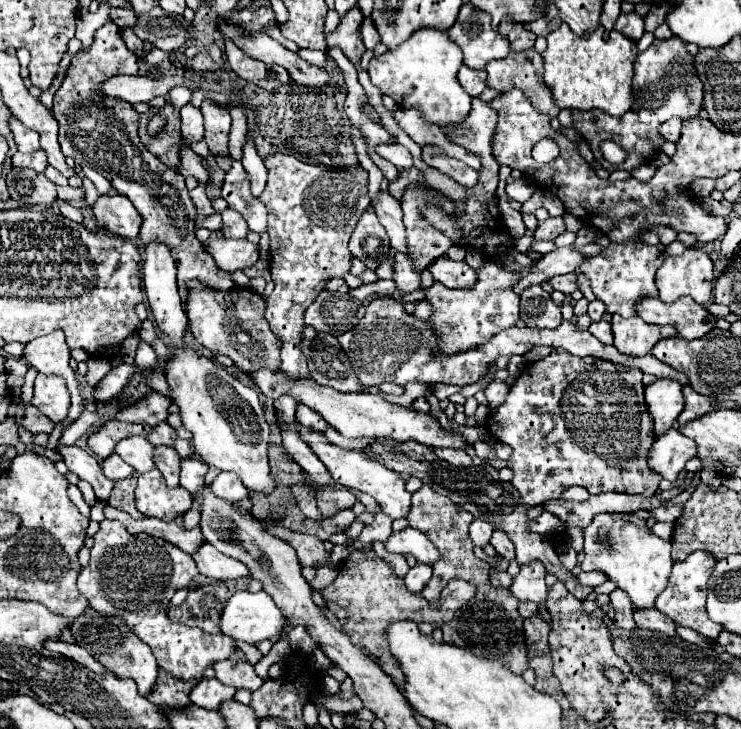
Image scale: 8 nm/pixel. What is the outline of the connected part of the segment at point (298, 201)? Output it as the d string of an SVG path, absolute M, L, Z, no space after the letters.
M269 154L265 158L265 166L269 170L269 180L265 190L261 192L259 200L267 208L267 234L271 238L271 278L275 288L267 298L267 312L265 318L269 328L275 336L283 342L281 346L281 368L289 376L295 378L309 378L307 362L301 352L303 340L303 314L315 302L319 292L325 288L325 282L331 278L343 278L351 268L351 252L347 248L351 232L359 220L359 216L369 208L371 198L367 196L367 172L357 166L347 168L323 168L305 164L293 156L285 154Z

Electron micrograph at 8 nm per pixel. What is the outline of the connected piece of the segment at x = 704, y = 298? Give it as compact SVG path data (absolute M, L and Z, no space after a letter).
M687 248L681 256L667 256L657 270L659 298L665 304L681 296L691 296L697 304L707 304L713 292L713 262L701 248Z

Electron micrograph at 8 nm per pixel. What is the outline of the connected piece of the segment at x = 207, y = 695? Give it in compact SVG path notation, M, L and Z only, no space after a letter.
M201 678L199 684L191 690L189 698L191 698L191 704L199 708L217 710L221 702L233 700L233 694L235 694L235 688L229 688L215 678Z

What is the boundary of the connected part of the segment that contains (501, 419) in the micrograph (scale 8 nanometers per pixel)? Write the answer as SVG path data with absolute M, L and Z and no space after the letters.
M555 348L547 358L531 366L527 384L511 386L505 404L501 404L493 418L487 420L487 430L491 438L513 448L507 466L513 470L511 484L517 488L519 502L525 508L559 498L565 488L571 486L583 486L589 494L625 492L645 498L655 496L663 478L647 468L647 452L651 450L655 436L653 420L643 404L645 396L641 376L643 372L637 368L619 368L619 364L605 360L591 360L591 356L577 358Z

